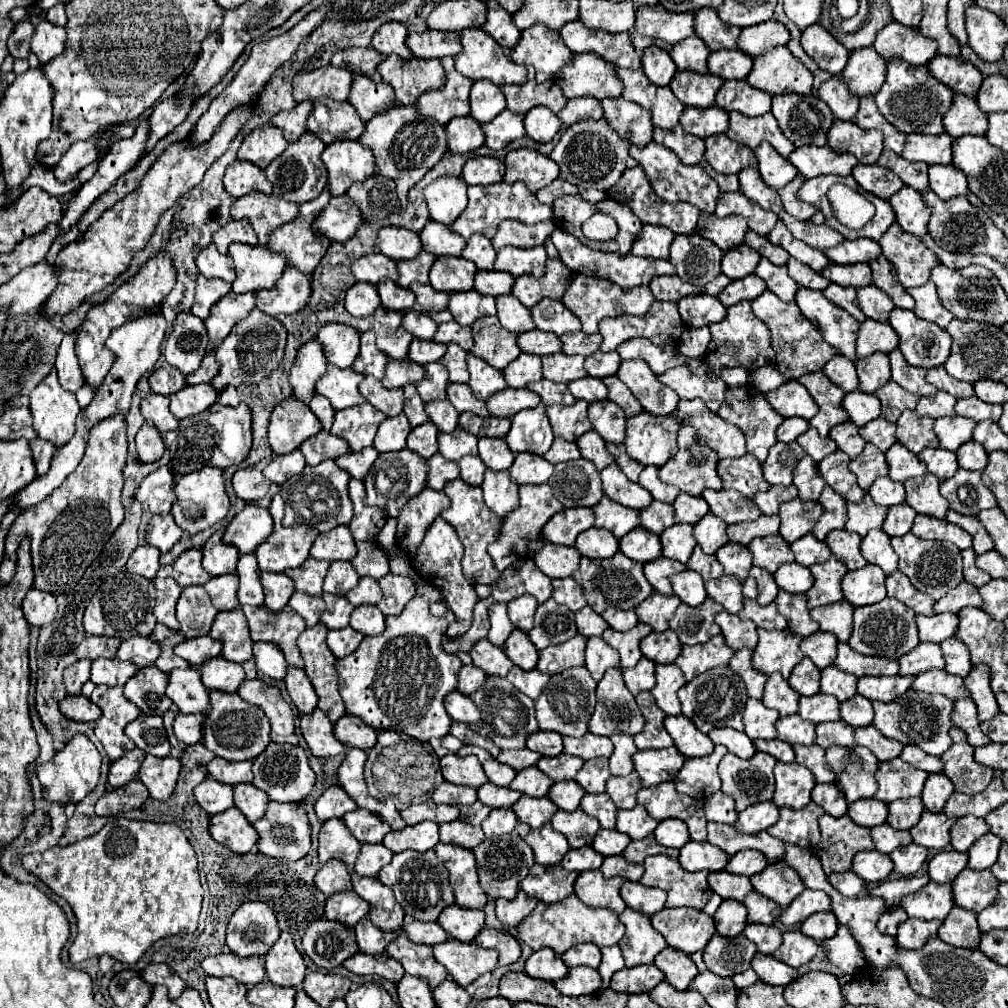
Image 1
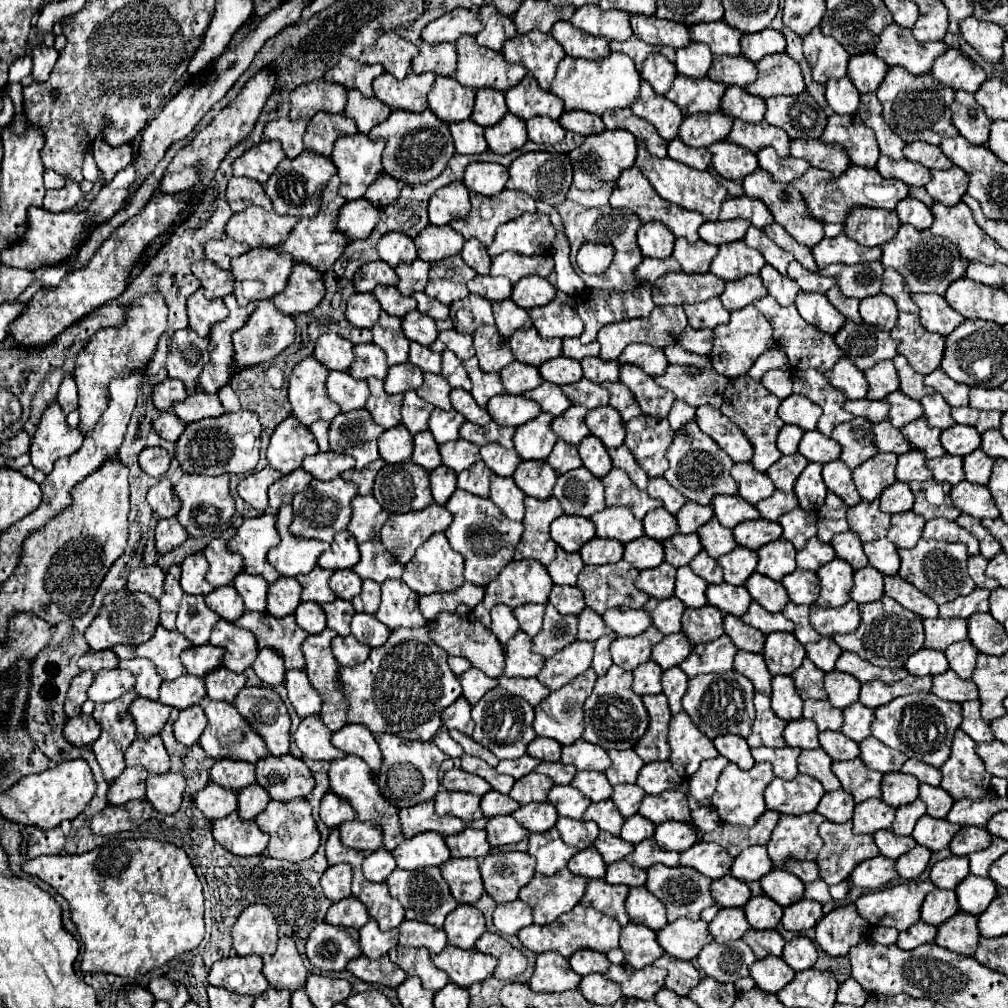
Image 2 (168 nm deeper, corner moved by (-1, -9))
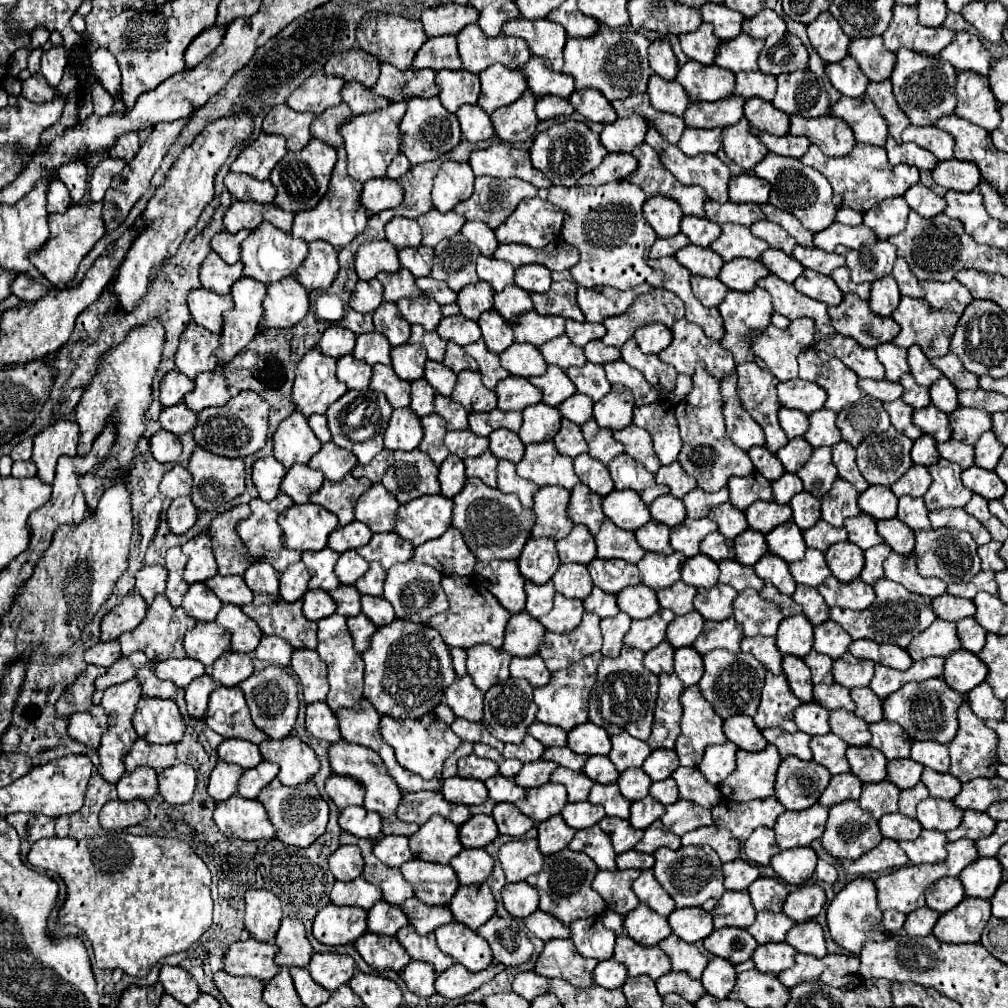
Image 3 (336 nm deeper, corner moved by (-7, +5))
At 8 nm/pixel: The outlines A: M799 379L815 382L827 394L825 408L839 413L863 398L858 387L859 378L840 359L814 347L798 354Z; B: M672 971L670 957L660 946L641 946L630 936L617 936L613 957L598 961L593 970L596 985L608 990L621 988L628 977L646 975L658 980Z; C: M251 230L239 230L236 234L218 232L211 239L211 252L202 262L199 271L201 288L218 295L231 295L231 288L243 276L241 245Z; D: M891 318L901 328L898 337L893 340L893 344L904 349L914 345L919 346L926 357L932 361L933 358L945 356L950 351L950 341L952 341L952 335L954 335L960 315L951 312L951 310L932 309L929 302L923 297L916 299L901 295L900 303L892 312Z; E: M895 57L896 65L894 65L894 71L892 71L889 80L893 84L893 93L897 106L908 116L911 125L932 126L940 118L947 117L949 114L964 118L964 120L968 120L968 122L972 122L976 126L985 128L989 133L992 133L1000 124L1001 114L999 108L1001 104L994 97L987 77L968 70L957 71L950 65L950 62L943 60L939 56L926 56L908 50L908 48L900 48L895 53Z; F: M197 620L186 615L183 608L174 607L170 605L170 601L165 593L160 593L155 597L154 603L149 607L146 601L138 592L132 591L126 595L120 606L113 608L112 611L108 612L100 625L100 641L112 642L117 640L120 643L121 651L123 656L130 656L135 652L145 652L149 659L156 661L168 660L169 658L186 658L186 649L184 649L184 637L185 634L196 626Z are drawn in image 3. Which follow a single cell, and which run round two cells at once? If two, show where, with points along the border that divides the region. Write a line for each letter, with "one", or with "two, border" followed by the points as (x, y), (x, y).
A: one
B: two, border (612, 957), (624, 966), (629, 976)
C: two, border (211, 251), (215, 251), (228, 263), (240, 261)
D: one
E: two, border (957, 71), (954, 84), (954, 113)
F: two, border (148, 606), (139, 624), (134, 629), (122, 633), (117, 639)

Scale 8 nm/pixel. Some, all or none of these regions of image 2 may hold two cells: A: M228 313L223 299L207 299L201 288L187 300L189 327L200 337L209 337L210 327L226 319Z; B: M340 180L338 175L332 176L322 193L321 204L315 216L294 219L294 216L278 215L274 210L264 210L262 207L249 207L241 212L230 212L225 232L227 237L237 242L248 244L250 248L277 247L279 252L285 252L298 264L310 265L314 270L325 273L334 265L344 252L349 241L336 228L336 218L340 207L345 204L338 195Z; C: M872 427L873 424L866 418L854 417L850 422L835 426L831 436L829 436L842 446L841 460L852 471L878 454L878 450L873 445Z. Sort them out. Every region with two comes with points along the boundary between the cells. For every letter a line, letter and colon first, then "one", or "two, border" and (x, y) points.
A: one
B: two, border (298, 219), (285, 239), (276, 246)
C: one

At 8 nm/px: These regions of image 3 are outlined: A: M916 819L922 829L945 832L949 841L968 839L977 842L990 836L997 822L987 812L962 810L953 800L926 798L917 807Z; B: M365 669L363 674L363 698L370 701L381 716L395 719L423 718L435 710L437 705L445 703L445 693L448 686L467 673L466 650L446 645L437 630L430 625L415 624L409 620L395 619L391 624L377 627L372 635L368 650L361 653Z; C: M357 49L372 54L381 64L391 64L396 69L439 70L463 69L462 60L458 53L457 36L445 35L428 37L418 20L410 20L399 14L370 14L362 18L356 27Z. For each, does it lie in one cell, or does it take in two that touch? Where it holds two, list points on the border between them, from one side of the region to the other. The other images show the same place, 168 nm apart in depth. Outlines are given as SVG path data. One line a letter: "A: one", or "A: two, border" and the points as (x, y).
A: two, border (965, 810), (959, 824), (946, 833)
B: two, border (449, 647), (451, 665), (457, 676)
C: two, border (429, 37), (417, 50), (411, 62), (411, 68)

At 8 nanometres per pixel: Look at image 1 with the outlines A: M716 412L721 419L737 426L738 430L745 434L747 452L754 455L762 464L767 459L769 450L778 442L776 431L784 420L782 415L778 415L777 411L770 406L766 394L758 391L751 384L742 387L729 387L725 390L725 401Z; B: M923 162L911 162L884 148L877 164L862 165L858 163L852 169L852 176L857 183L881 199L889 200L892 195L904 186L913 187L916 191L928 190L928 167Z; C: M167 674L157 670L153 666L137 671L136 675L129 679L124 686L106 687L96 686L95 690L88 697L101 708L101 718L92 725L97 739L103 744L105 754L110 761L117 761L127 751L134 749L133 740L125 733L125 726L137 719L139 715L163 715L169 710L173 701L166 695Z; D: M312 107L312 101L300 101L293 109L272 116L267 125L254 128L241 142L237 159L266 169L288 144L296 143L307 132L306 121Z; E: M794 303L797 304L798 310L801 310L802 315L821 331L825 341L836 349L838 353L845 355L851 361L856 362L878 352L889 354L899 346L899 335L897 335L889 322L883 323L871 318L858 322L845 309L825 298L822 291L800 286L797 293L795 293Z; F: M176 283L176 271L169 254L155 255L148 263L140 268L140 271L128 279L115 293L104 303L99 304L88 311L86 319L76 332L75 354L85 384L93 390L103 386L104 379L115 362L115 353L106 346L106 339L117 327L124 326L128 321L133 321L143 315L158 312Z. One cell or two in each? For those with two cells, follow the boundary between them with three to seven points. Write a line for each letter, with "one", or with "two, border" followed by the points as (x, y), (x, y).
A: one
B: two, border (877, 164), (888, 166), (894, 170), (905, 185)
C: two, border (124, 686), (124, 696), (136, 706), (141, 714)
D: two, border (270, 123), (282, 133), (288, 143)
E: two, border (860, 322), (855, 337), (855, 356), (858, 359)
F: one

